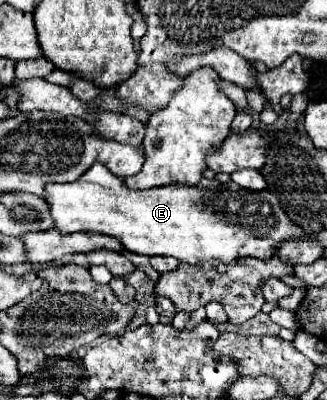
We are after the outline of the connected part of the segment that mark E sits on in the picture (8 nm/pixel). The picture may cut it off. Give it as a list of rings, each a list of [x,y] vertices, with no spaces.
[[[94,164],[78,182],[46,186],[54,226],[66,232],[98,232],[124,244],[128,252],[146,256],[172,256],[196,266],[206,260],[230,264],[238,258],[270,260],[286,240],[302,240],[308,234],[290,222],[278,198],[268,192],[250,192],[204,178],[196,186],[160,186],[130,190],[122,178],[114,178],[102,164]]]

